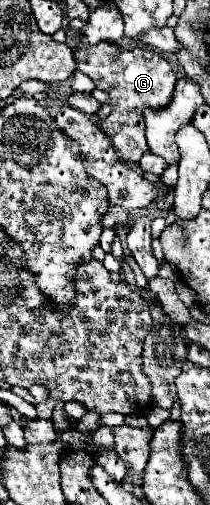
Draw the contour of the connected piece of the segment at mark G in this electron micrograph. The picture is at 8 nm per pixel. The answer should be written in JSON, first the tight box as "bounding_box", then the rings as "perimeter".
{"bounding_box":[75,42,177,162],"perimeter":[[[77,42],[75,62],[79,72],[87,74],[99,90],[109,94],[109,104],[113,112],[101,122],[101,130],[111,138],[113,146],[125,162],[139,162],[145,150],[149,150],[141,112],[145,112],[145,108],[163,108],[173,94],[177,82],[169,62],[153,48],[137,46],[133,50],[121,50],[107,42],[99,42],[95,46],[85,46],[83,42]]]}

